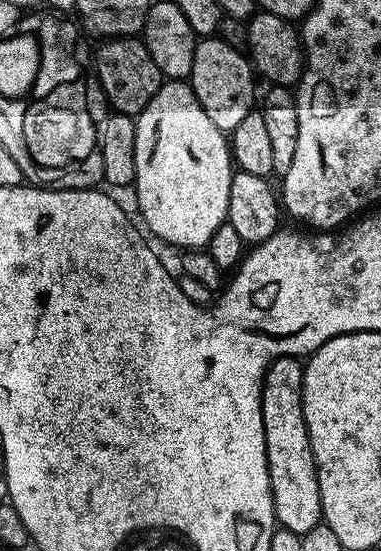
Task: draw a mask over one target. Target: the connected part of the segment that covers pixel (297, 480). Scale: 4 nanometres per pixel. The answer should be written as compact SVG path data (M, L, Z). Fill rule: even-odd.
M276 357L269 364L261 383L261 414L265 432L265 450L269 464L269 482L273 492L273 515L280 528L298 535L322 524L321 496L316 459L312 455L307 423L304 421L301 388L304 368L295 357Z

